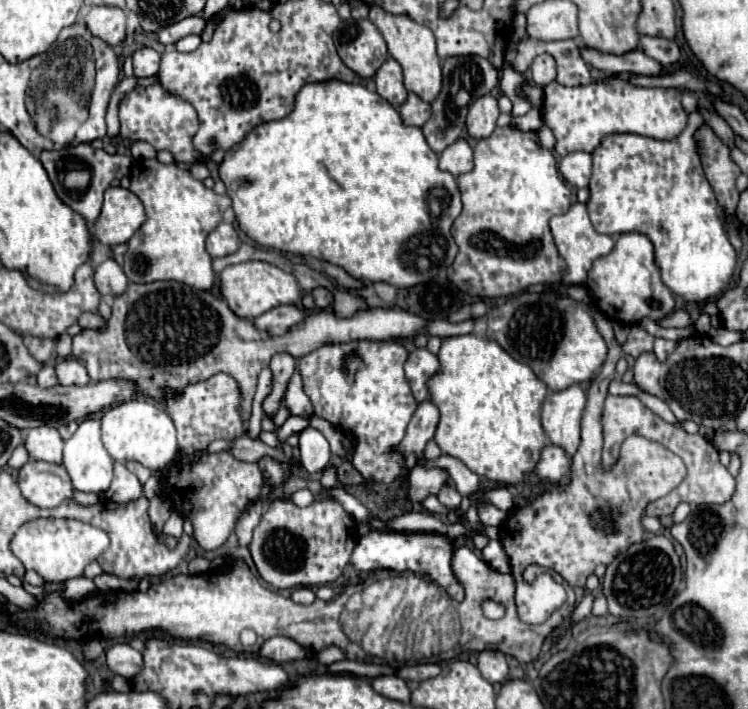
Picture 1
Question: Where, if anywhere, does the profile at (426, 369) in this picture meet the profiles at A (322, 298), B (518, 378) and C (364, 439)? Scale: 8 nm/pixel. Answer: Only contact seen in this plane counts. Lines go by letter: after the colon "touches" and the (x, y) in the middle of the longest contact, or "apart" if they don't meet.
A: apart
B: touches (432, 376)
C: touches (408, 381)

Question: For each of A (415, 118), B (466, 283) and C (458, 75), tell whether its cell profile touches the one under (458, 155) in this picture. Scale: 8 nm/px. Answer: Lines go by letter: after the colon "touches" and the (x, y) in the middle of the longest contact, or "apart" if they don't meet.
A: apart
B: touches (472, 160)
C: touches (451, 143)

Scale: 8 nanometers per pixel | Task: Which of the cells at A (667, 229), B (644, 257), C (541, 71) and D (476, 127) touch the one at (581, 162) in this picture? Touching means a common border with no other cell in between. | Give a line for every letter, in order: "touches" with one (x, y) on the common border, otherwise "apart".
A: touches (591, 170)
B: apart
C: apart
D: apart

